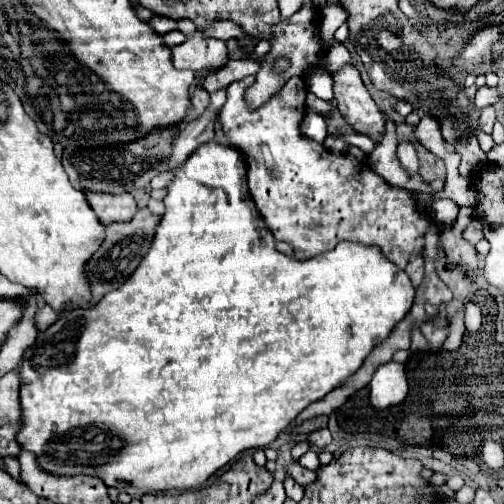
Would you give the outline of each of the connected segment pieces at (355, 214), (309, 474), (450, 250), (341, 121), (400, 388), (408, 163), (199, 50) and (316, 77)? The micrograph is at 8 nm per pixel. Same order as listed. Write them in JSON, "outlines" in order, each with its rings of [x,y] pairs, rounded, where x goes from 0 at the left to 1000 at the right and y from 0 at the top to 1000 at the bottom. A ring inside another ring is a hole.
{"outlines":[[[[506,153],[458,165],[458,185],[438,216],[435,244],[446,272],[478,300],[490,319],[490,367],[510,419],[526,435],[530,454],[546,474],[581,486],[589,514],[613,514],[641,498],[657,498],[673,478],[704,478],[716,486],[752,486],[772,518],[804,534],[812,502],[839,498],[839,462],[851,450],[851,435],[827,423],[827,407],[812,379],[772,367],[728,323],[704,319],[704,312],[653,304],[641,288],[609,276],[593,260],[593,244],[605,228],[605,165],[597,153],[577,153],[554,185],[530,204],[498,216],[486,200],[486,181],[506,165]]],[[[581,915],[573,927],[569,927],[569,942],[577,942],[593,962],[613,962],[629,950],[629,935],[613,935],[605,927],[597,927],[589,915]]],[[[915,411],[911,435],[903,438],[903,446],[871,462],[871,502],[863,514],[863,530],[867,530],[867,546],[875,550],[875,558],[903,585],[891,609],[895,621],[919,609],[923,589],[935,579],[931,546],[946,534],[946,498],[938,486],[931,486],[915,470],[915,458],[935,438],[938,438],[938,411]]],[[[665,212],[657,224],[645,228],[645,240],[649,240],[649,260],[653,260],[653,268],[669,268],[673,256],[681,256],[681,268],[704,264],[704,260],[696,260],[696,252],[688,248],[688,232],[681,232],[681,228],[669,220],[669,212]]],[[[772,716],[744,732],[736,748],[736,804],[752,815],[796,800],[808,784],[808,752],[796,720]]],[[[792,280],[788,284],[788,312],[792,312],[792,323],[796,331],[819,351],[831,343],[831,312],[827,312],[827,300],[823,300],[823,288],[812,284],[812,280]]],[[[391,58],[363,85],[339,93],[339,113],[347,137],[438,137],[450,125],[450,93],[446,81],[407,73],[407,65]]],[[[623,137],[609,147],[609,175],[631,194],[657,200],[661,188],[661,159],[655,145],[645,137]]]]}

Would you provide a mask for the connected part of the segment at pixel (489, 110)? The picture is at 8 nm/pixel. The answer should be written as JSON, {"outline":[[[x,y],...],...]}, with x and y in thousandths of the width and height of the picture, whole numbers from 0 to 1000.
{"outline":[[[958,212],[950,220],[950,256],[962,260],[962,264],[974,264],[978,244],[982,244],[982,216],[978,212]]]}

